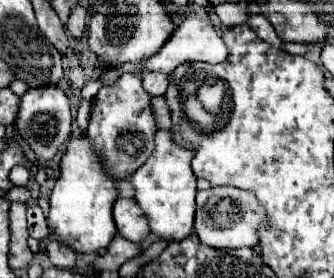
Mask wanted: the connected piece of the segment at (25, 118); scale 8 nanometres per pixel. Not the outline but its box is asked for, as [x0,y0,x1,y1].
[16,86,70,160]

